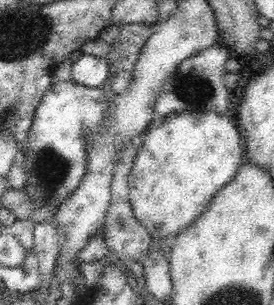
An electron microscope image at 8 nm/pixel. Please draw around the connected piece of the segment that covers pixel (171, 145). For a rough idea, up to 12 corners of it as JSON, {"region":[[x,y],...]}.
{"region":[[227,115],[165,116],[128,177],[133,213],[175,236],[246,161]]}

